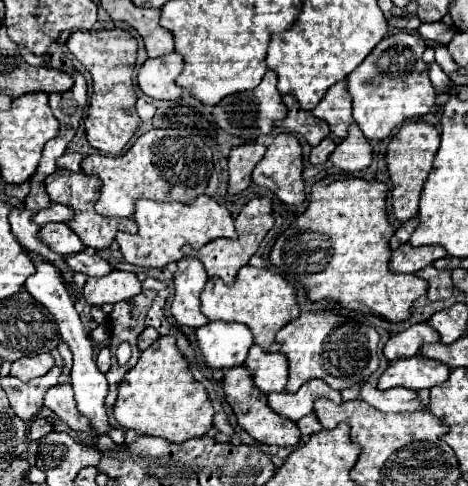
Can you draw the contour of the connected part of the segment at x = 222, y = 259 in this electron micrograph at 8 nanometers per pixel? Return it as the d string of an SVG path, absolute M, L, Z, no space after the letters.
M269 197L251 199L251 201L241 209L241 213L239 213L237 219L235 219L235 229L237 229L237 233L239 233L237 239L213 239L213 241L209 241L205 247L201 247L201 249L197 249L197 251L195 251L195 249L187 249L185 255L197 257L197 259L203 263L203 267L205 267L205 271L207 271L209 277L219 277L219 279L223 279L225 285L233 285L237 271L239 271L243 265L249 263L251 255L257 251L259 243L263 241L263 237L267 235L267 231L273 227L273 223L275 223L275 221L273 221L273 215L271 215L271 199L269 199Z

